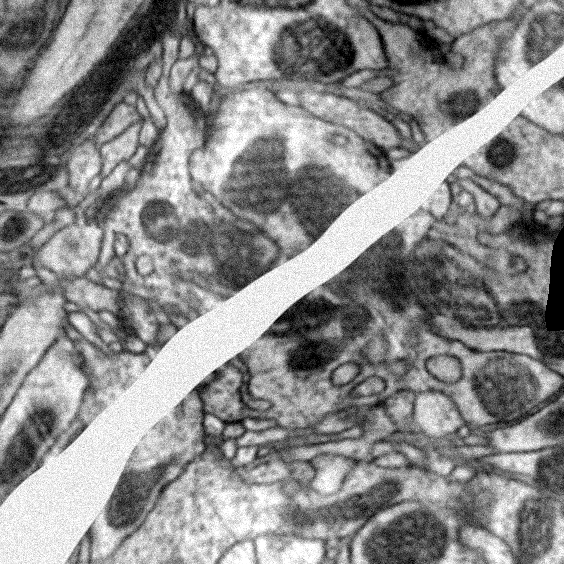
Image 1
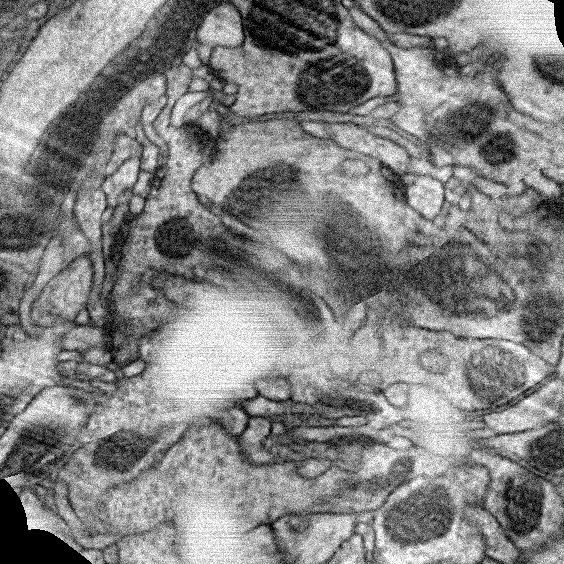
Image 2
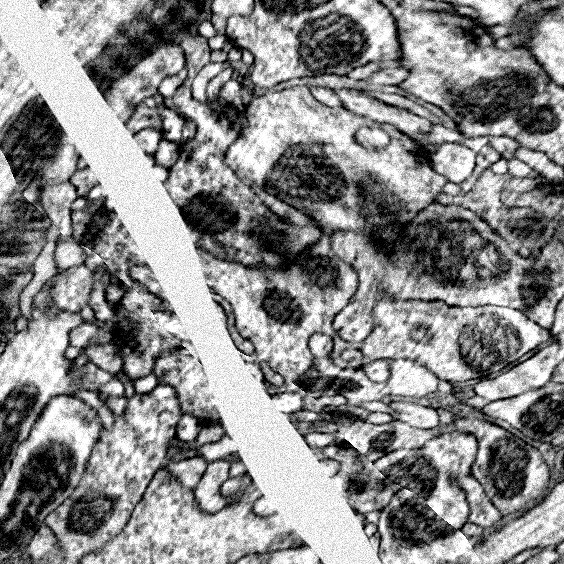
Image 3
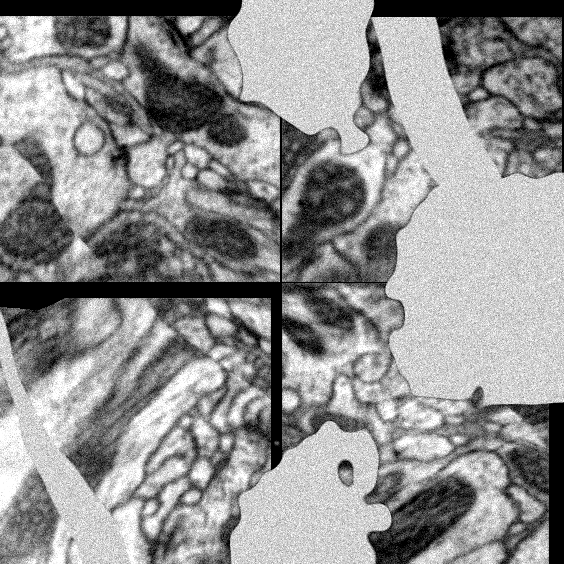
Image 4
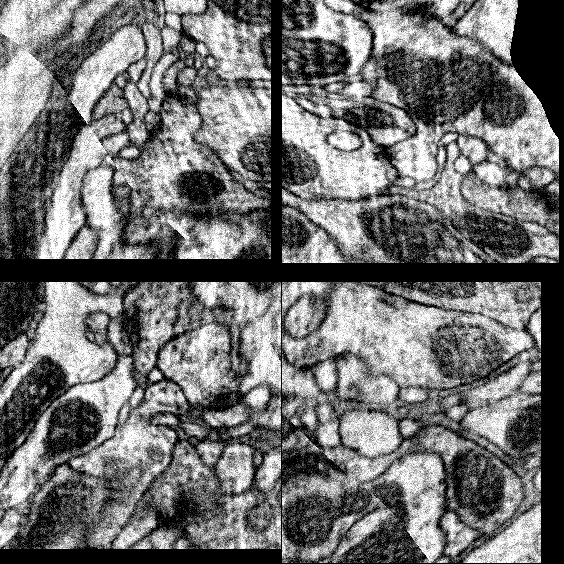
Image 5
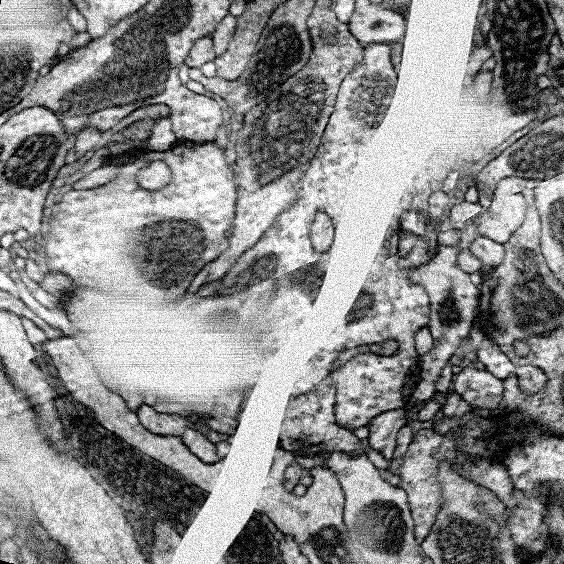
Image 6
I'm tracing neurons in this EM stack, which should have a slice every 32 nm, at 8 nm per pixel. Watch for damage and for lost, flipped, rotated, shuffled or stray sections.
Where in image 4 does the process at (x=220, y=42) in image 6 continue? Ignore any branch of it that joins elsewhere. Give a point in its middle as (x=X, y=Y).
(x=210, y=179)

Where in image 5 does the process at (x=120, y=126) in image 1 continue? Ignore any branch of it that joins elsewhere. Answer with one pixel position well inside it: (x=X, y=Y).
(x=115, y=103)

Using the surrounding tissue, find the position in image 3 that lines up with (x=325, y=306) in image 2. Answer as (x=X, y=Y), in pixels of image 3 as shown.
(x=351, y=268)

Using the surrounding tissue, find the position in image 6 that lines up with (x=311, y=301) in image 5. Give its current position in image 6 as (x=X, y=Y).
(x=311, y=224)

